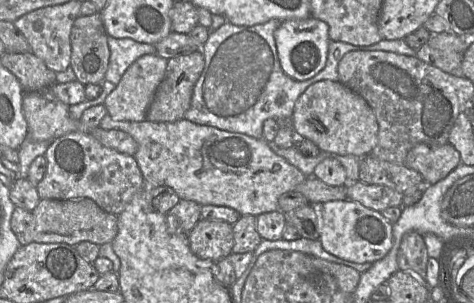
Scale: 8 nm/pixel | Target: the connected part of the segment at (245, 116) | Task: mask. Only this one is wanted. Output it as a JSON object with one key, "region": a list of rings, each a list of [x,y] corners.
{"region":[[[271,19],[265,23],[253,26],[238,26],[227,21],[218,29],[210,31],[208,40],[201,48],[205,58],[205,66],[194,86],[190,108],[187,110],[184,118],[199,125],[211,126],[220,130],[241,133],[261,139],[263,138],[263,123],[265,120],[270,118],[291,120],[296,100],[310,85],[322,80],[339,81],[338,63],[346,53],[355,50],[365,50],[387,51],[406,56],[416,56],[416,50],[411,48],[403,39],[381,39],[379,42],[369,46],[356,46],[330,40],[324,68],[312,78],[298,81],[287,76],[280,65],[274,38],[274,32],[280,23],[281,21],[278,19]]]}

